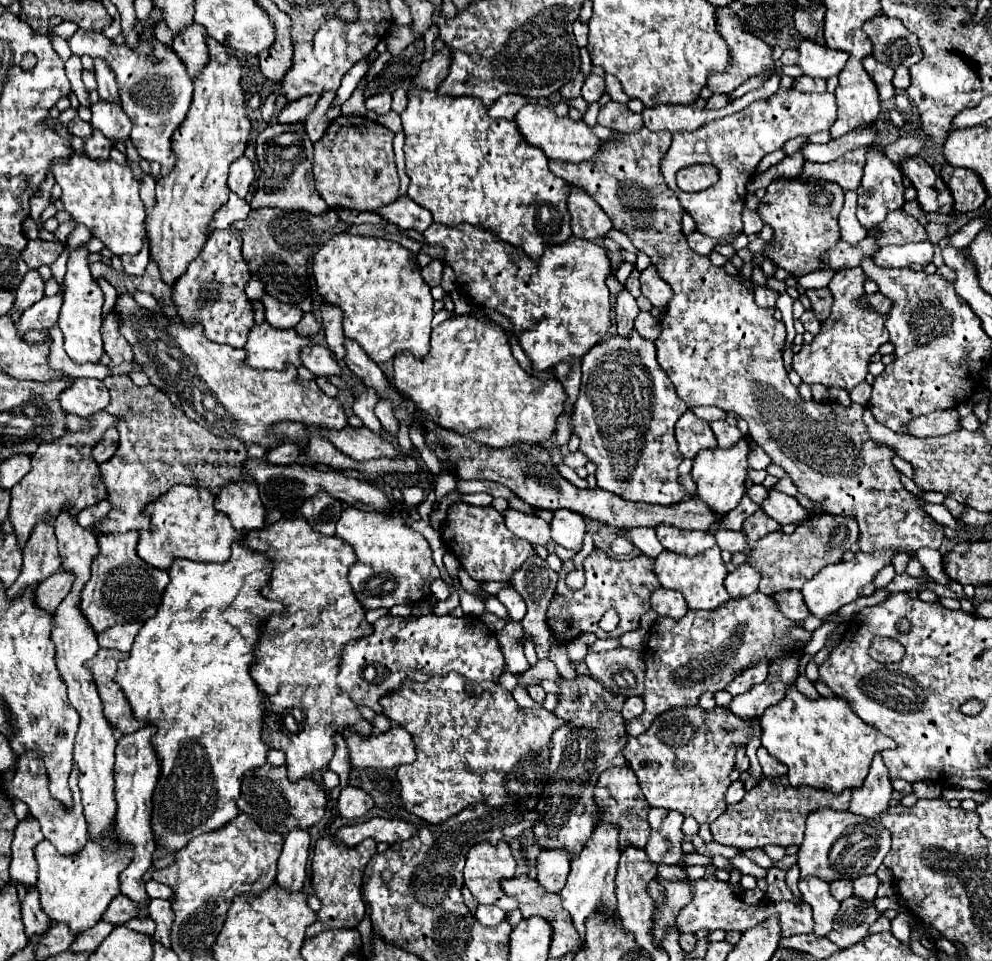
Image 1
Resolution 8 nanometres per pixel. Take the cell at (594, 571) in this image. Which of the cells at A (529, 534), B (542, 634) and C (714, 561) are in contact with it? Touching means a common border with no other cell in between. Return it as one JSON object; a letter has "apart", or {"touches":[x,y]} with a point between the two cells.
{"A":"apart","B":{"touches":[548,605]},"C":{"touches":[654,573]}}

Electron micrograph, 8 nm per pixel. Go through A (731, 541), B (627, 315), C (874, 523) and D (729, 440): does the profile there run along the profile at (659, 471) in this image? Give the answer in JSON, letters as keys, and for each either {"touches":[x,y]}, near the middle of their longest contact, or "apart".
{"A":"apart","B":{"touches":[624,335]},"C":{"touches":[672,383]},"D":"apart"}

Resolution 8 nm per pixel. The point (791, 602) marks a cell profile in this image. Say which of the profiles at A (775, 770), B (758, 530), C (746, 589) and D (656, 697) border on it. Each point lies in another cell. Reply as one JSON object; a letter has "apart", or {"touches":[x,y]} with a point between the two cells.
{"A":"apart","B":"apart","C":"apart","D":{"touches":[782,612]}}

